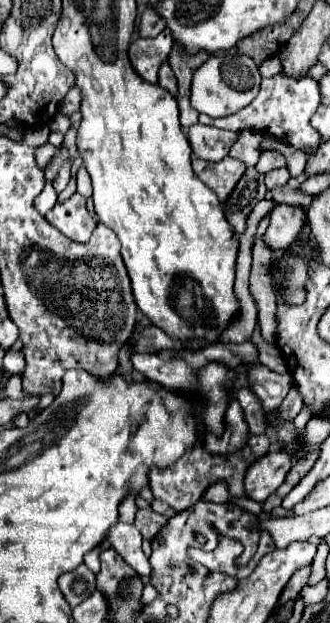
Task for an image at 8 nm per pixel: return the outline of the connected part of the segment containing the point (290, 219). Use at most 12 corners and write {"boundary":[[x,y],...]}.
{"boundary":[[277,204],[263,242],[285,252],[301,230],[303,210]]}

